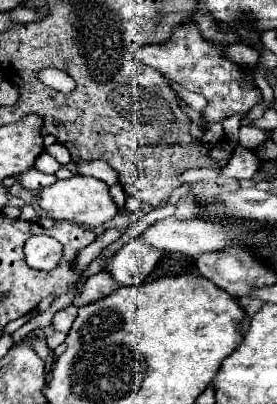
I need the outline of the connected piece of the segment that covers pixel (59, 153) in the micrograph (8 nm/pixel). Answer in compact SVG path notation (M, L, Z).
M54 143L54 145L50 145L48 149L46 149L60 165L66 165L66 163L70 163L72 159L70 159L70 153L66 151L66 147L64 145L60 145L60 143Z

